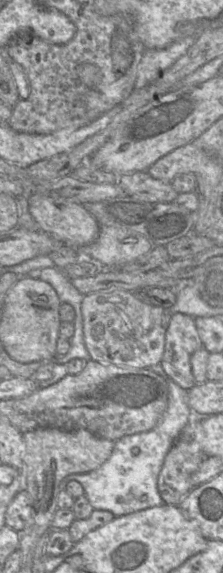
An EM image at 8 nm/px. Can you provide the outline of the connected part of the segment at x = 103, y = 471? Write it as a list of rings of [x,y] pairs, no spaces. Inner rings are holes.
[[[161,363],[151,366],[149,369],[164,378],[168,384],[167,408],[157,425],[149,431],[124,436],[116,440],[111,456],[101,466],[88,473],[70,474],[60,483],[60,490],[65,490],[70,481],[79,482],[84,488],[84,495],[95,510],[108,510],[115,517],[165,504],[158,492],[158,476],[168,451],[182,429],[193,419],[193,412],[188,405],[187,390],[181,388],[165,373]],[[135,447],[139,449],[138,455],[132,454],[132,449]]]

